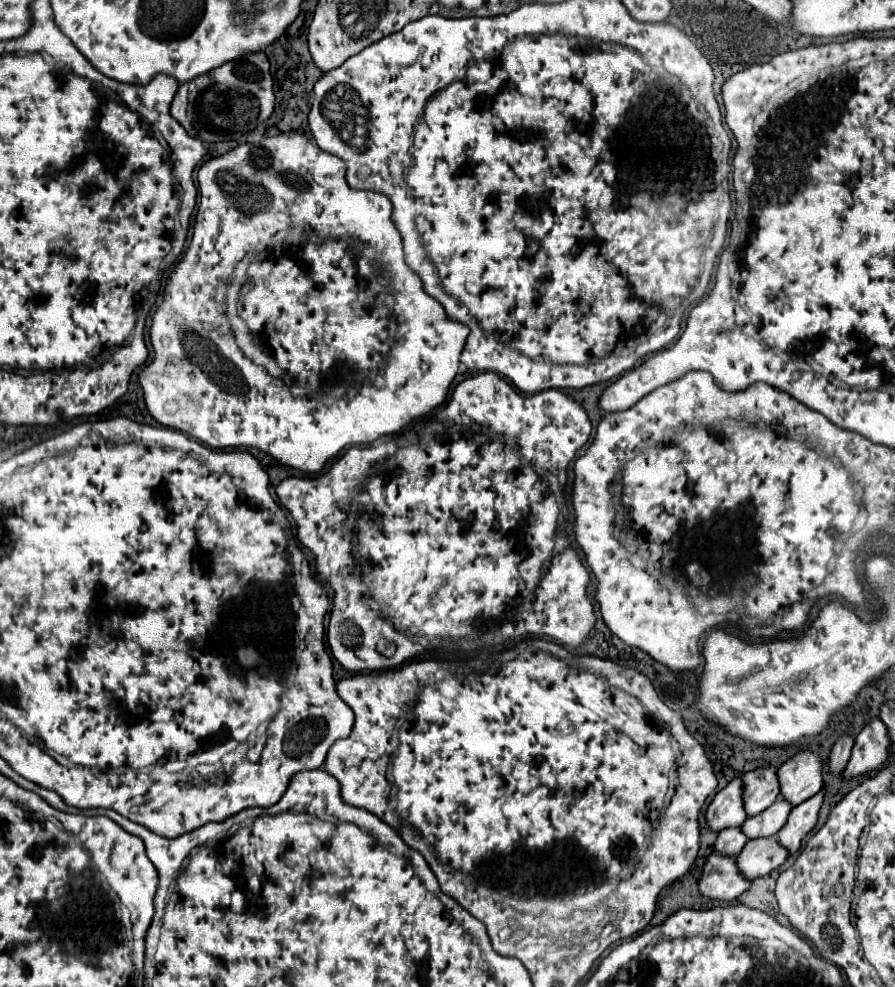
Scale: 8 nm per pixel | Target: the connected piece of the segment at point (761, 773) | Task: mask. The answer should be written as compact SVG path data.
M758 768L742 776L744 786L744 810L748 816L764 812L780 794L776 768Z

